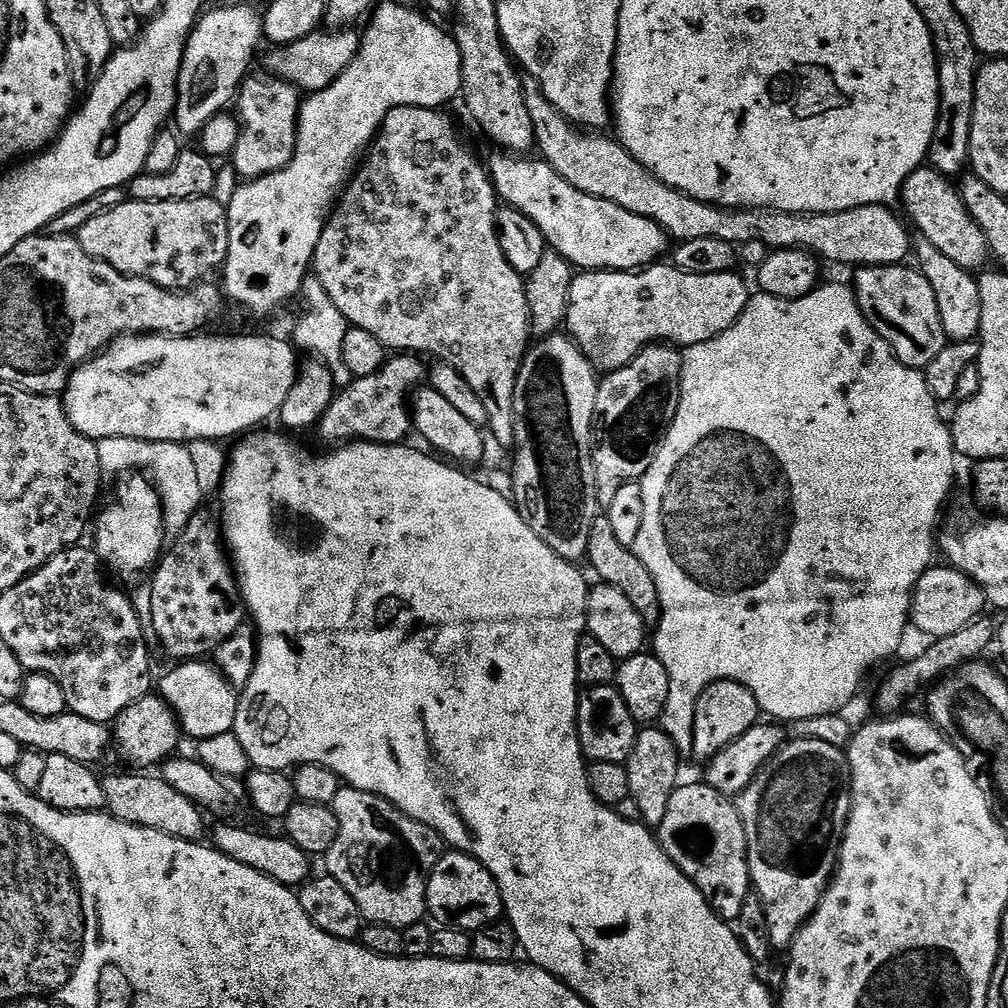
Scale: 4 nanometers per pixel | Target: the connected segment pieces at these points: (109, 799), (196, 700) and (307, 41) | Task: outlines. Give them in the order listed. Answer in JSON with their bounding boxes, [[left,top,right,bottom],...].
[[102,774,206,842],[158,659,240,742],[264,27,361,94]]

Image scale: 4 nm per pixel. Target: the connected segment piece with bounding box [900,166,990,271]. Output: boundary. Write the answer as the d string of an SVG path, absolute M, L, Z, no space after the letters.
M931 166L916 169L901 188L900 202L903 202L907 214L912 218L913 227L920 230L933 244L966 270L980 270L990 260L986 234L974 222L974 218L965 208L959 189L953 181Z

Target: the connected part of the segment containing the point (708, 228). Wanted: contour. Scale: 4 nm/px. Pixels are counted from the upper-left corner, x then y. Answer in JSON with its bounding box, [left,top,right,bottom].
[524,80,912,268]

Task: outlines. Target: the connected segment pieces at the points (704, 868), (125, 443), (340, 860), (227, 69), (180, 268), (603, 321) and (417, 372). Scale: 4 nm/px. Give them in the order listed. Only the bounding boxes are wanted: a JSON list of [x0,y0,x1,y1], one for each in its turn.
[[658,783,753,922],[97,438,204,540],[326,787,446,930],[174,4,264,137],[78,198,228,290],[567,262,750,374],[318,354,426,446]]

